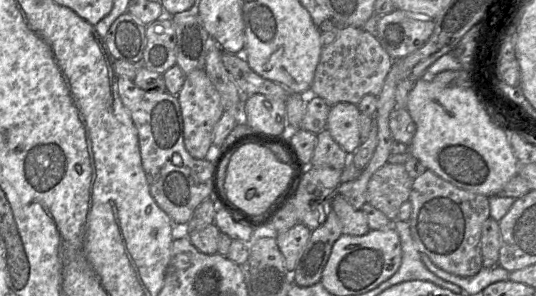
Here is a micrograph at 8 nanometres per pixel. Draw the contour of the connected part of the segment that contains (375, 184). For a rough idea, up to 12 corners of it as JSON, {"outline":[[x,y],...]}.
{"outline":[[386,163],[370,178],[367,203],[397,220],[414,179]]}

